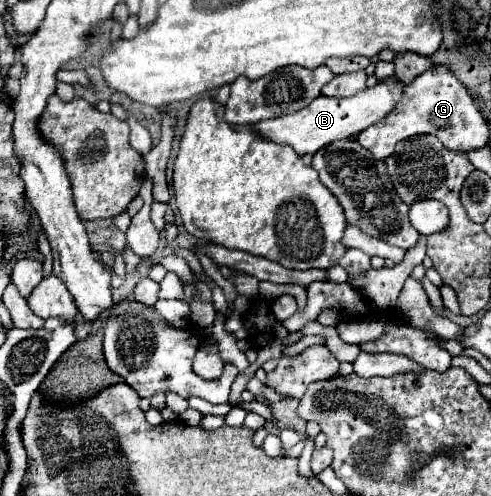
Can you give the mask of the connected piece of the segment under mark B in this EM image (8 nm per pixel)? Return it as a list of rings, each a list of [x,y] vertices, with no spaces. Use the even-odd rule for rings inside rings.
[[[388,79],[388,81],[378,81],[376,87],[370,89],[366,87],[364,91],[360,91],[360,95],[354,95],[352,99],[328,99],[322,95],[302,111],[252,125],[252,131],[278,145],[290,145],[300,157],[306,153],[314,155],[324,145],[338,139],[348,139],[350,135],[356,135],[368,129],[370,125],[378,123],[380,119],[384,119],[392,111],[392,107],[396,107],[402,93],[404,93],[404,83],[398,79]]]

